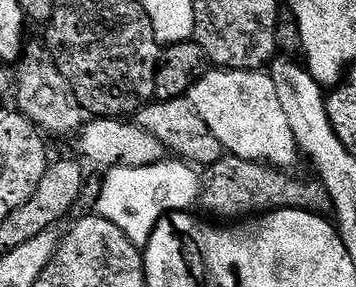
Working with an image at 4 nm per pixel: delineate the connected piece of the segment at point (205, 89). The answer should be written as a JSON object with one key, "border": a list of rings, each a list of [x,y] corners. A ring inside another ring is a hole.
{"border":[[[234,68],[209,70],[189,90],[187,99],[195,106],[195,110],[199,110],[199,118],[203,118],[203,122],[207,122],[207,126],[211,126],[211,134],[215,134],[215,138],[219,138],[222,149],[228,155],[238,156],[244,160],[256,160],[282,170],[292,169],[292,164],[299,160],[295,134],[291,134],[287,114],[279,102],[275,82],[268,71],[244,72]]]}

